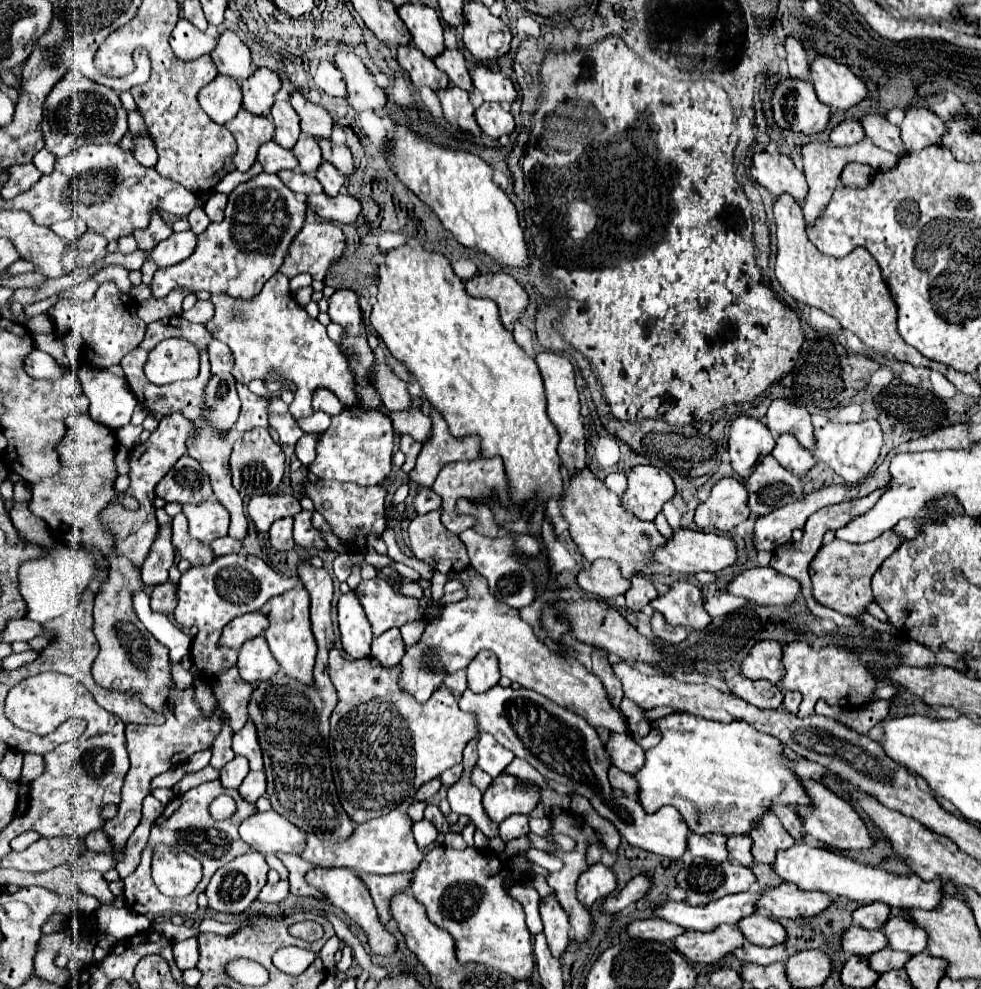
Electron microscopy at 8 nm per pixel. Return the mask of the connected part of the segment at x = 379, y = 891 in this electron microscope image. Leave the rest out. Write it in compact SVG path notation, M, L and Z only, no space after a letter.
M402 873L402 875L360 875L360 877L362 877L362 881L366 883L366 887L372 893L372 899L376 903L380 921L388 923L388 919L390 919L388 903L396 893L400 893L400 891L410 887L412 875L410 873Z

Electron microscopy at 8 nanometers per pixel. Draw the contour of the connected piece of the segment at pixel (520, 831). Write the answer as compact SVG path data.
M510 815L508 819L504 819L500 823L500 837L504 841L524 837L528 831L530 829L528 829L528 817L526 815Z

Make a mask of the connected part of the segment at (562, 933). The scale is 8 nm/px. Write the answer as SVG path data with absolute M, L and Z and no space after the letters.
M548 895L540 901L540 917L544 923L544 935L548 939L550 951L552 955L560 957L570 943L568 935L570 925L568 925L568 915L564 915L564 909L560 907L556 895Z

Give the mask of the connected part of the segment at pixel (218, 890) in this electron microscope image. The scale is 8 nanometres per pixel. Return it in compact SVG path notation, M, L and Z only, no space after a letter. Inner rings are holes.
M248 851L246 855L240 855L240 857L232 859L230 863L220 867L220 871L216 871L212 875L212 879L206 887L210 907L214 911L222 911L222 913L242 913L256 899L260 887L264 887L266 873L268 873L268 863L266 863L262 853Z

